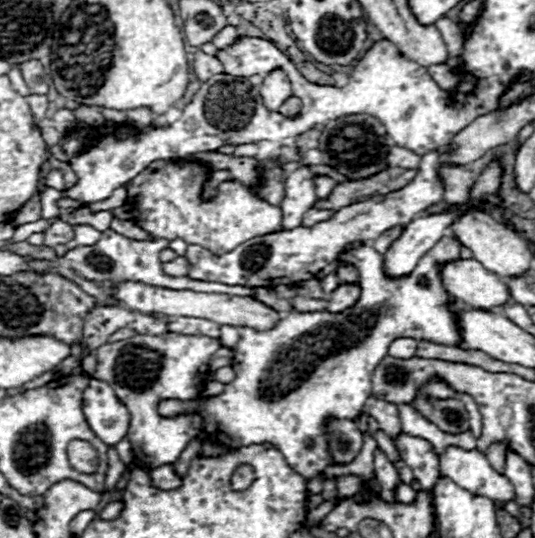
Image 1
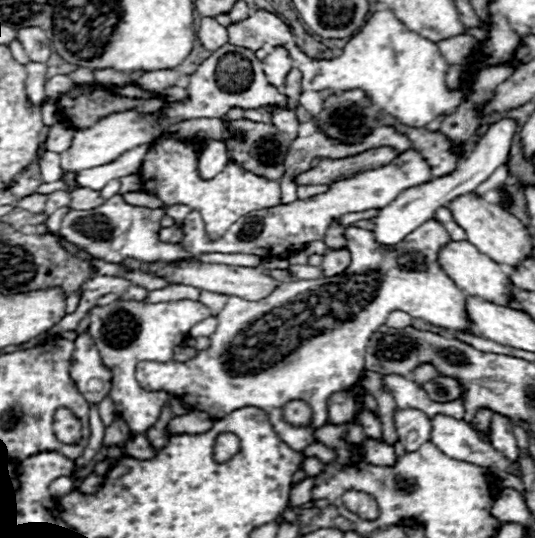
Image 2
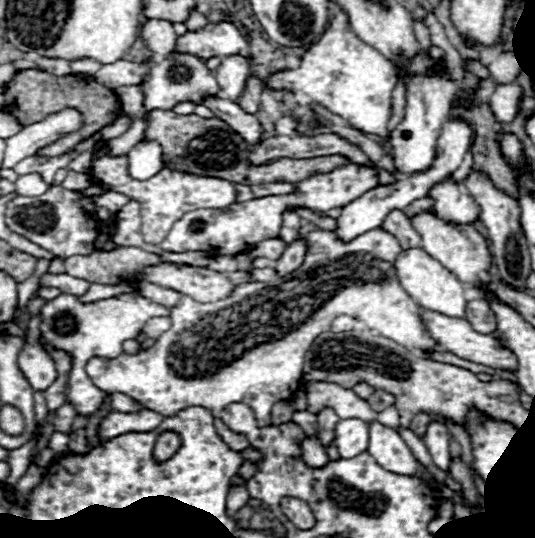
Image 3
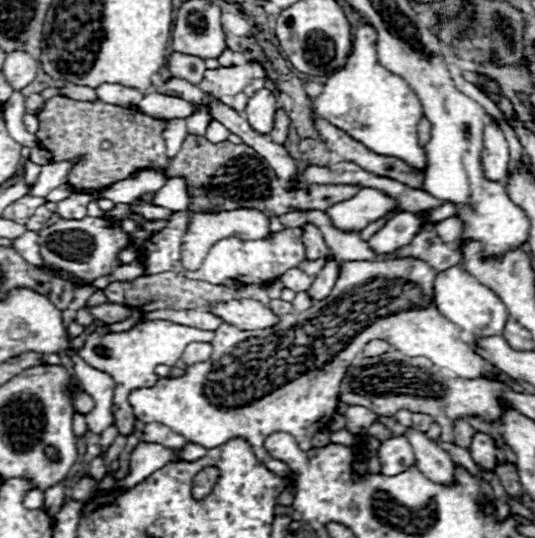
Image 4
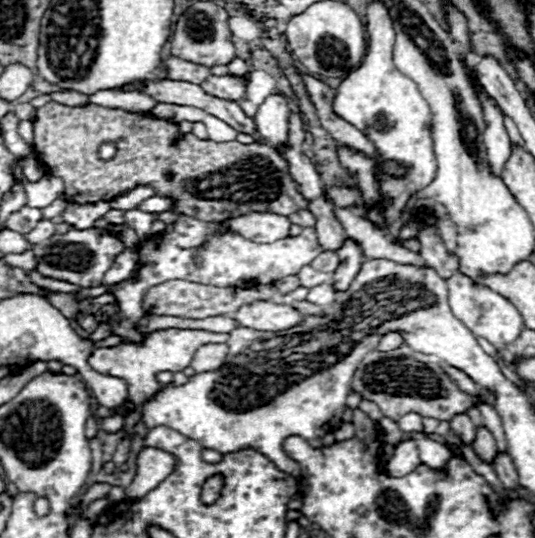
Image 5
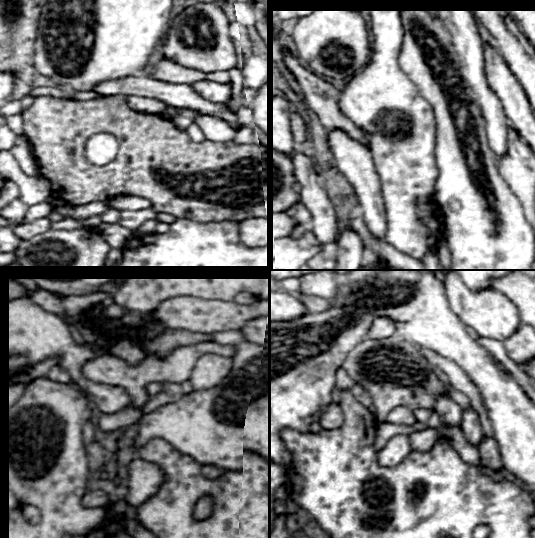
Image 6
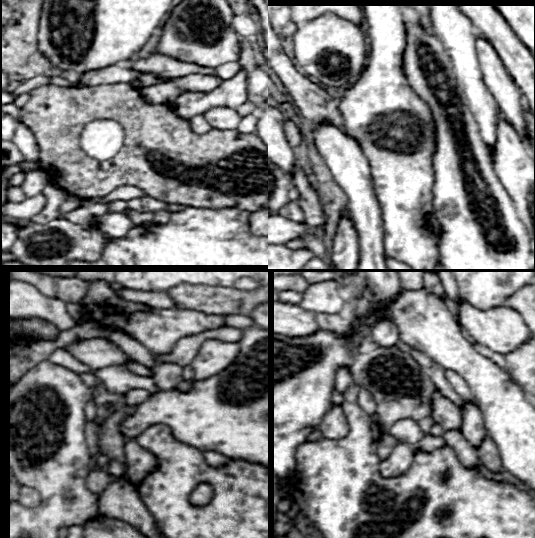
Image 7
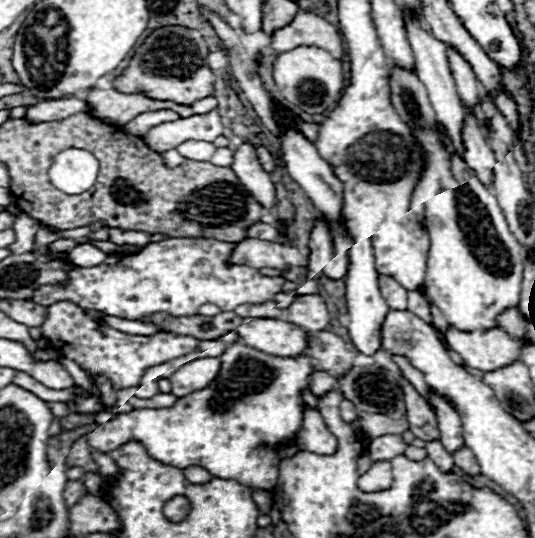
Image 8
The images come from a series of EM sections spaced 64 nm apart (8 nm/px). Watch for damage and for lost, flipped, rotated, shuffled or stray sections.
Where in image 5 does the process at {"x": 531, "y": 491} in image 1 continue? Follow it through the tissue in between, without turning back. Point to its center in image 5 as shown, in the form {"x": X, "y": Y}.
{"x": 484, "y": 444}

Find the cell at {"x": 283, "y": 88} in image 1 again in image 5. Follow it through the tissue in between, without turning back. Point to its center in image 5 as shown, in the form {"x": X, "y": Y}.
{"x": 272, "y": 118}

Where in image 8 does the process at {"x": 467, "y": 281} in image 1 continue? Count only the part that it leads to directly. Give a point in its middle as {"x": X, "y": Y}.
{"x": 495, "y": 350}

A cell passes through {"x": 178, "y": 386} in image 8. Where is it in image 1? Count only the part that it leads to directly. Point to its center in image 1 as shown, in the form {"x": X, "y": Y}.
{"x": 223, "y": 359}

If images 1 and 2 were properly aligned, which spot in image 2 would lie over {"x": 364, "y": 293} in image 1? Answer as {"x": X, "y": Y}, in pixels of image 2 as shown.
{"x": 353, "y": 266}

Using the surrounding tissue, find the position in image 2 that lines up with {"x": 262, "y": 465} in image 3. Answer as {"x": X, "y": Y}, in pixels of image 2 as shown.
{"x": 324, "y": 463}

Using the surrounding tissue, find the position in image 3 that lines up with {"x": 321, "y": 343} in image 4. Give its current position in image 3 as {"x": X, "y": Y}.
{"x": 288, "y": 313}

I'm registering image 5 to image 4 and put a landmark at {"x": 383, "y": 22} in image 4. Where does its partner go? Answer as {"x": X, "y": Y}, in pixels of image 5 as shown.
{"x": 394, "y": 20}

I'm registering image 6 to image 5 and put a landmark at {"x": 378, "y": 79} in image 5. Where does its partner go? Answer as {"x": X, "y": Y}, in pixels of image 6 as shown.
{"x": 380, "y": 79}

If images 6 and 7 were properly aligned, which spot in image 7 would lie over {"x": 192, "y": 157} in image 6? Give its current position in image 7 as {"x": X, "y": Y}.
{"x": 194, "y": 147}

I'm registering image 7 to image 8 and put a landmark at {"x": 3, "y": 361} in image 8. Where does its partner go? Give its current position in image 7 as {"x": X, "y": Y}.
{"x": 40, "y": 337}

